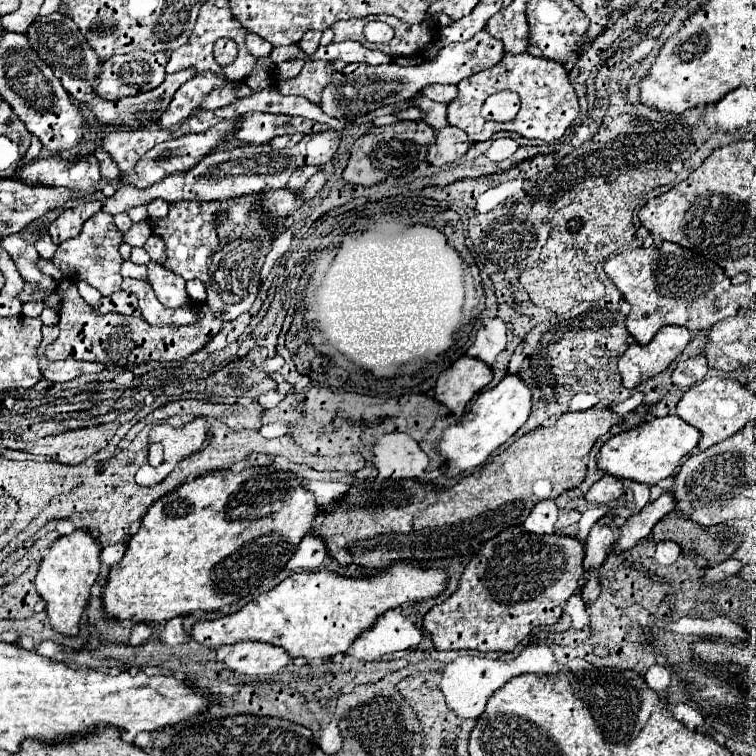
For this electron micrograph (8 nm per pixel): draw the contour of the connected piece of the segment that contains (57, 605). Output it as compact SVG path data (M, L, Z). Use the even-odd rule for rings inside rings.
M73 531L71 535L57 539L39 565L39 573L35 579L37 593L47 603L47 615L51 627L61 635L75 637L79 633L79 621L87 605L89 591L99 575L99 565L101 565L99 553L101 553L101 545L97 539L91 537L91 533Z

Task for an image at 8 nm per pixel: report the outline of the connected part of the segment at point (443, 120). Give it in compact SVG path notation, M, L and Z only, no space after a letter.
M421 95L413 101L413 107L421 109L421 121L425 121L435 131L439 131L447 125L447 105L445 103L435 103Z

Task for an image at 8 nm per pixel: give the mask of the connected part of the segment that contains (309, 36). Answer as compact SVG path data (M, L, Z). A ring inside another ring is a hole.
M307 31L299 41L299 47L307 51L307 55L313 55L313 51L317 51L319 47L319 39L321 39L321 31Z

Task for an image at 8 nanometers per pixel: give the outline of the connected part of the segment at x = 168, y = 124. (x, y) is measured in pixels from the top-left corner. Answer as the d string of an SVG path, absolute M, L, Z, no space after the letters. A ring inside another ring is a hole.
M199 73L195 75L193 79L189 79L187 83L183 83L171 105L169 105L169 111L163 113L163 117L159 119L159 127L161 129L171 129L173 125L185 121L187 117L191 117L199 103L205 99L205 95L209 95L213 89L219 89L225 85L225 77L221 75L215 75L215 73Z

